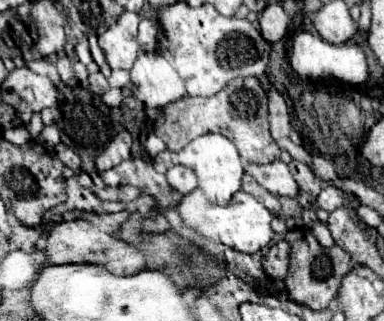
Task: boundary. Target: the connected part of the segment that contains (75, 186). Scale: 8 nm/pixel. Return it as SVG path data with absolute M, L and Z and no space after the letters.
M70 177L66 179L66 193L68 193L68 201L54 207L50 211L50 215L54 213L64 213L64 211L74 211L74 209L80 209L80 211L92 211L92 213L116 213L116 211L124 211L128 205L126 203L110 203L110 201L102 201L98 199L92 191L84 189L76 177Z

